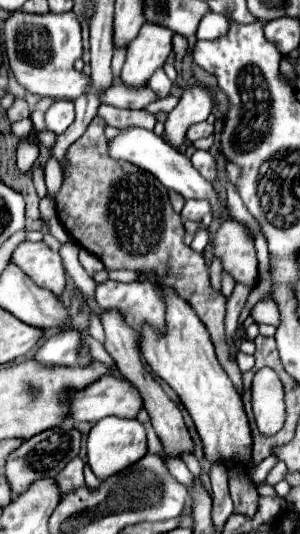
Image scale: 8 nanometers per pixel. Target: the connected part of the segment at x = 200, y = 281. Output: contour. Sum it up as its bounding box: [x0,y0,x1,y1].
[56,116,242,392]

